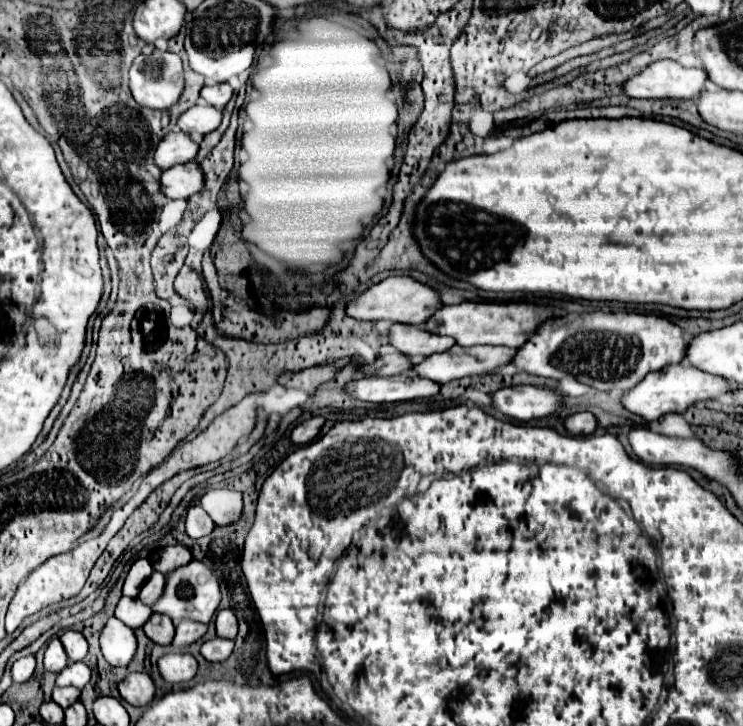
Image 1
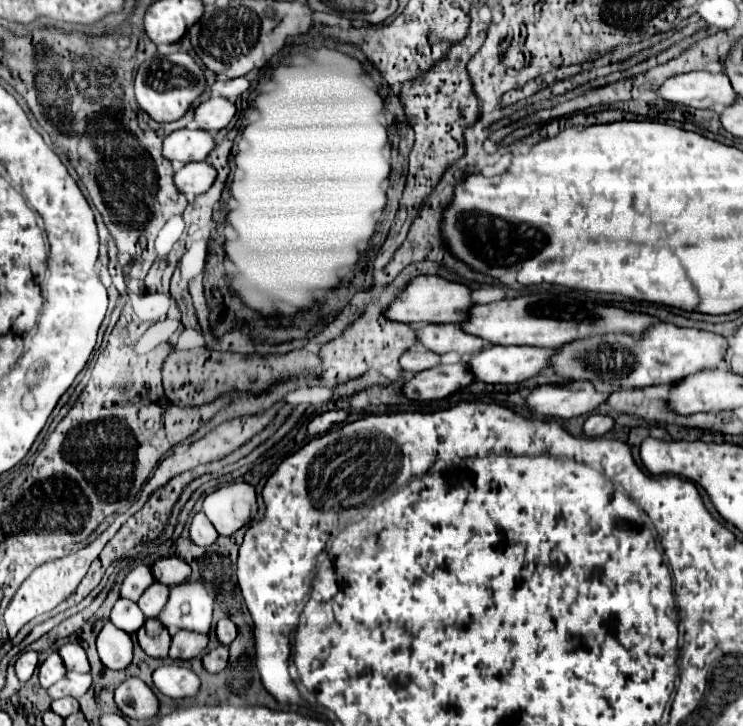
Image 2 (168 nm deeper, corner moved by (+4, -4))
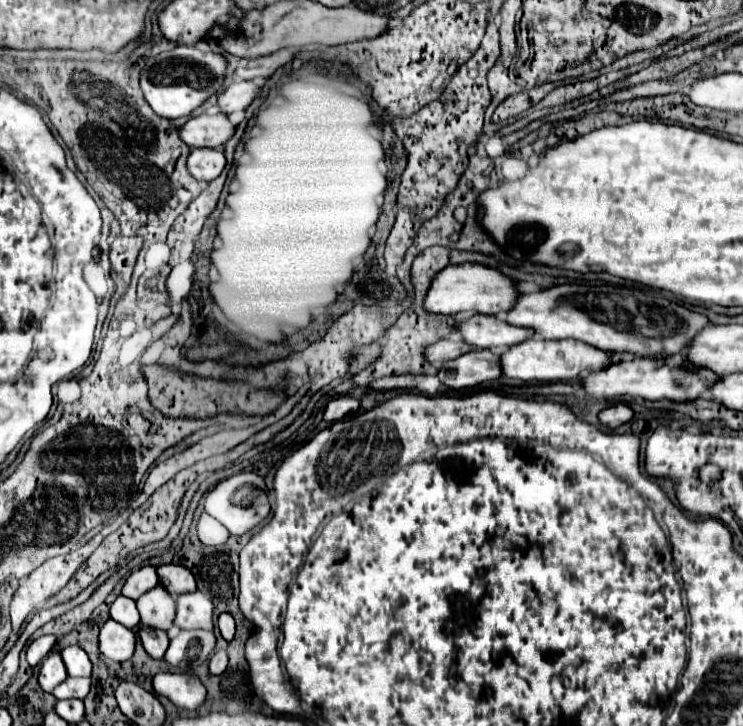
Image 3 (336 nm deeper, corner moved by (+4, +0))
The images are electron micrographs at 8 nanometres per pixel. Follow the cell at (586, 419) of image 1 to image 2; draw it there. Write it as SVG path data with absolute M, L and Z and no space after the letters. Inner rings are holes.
M590 415L584 425L582 425L582 431L586 437L600 437L604 435L606 431L610 431L614 425L614 421L606 415Z

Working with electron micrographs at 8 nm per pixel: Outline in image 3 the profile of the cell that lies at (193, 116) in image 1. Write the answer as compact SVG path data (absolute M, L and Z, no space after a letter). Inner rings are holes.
M240 81L228 85L220 95L218 95L218 105L222 107L224 113L234 113L234 111L246 111L248 105L260 95L260 87L252 81Z

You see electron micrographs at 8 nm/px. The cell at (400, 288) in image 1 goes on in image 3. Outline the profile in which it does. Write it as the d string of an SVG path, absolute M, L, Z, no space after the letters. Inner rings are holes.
M460 263L460 265L448 265L434 277L432 287L426 295L424 307L426 311L448 313L448 315L456 315L468 309L474 309L484 315L498 315L498 313L510 311L516 305L518 297L520 297L520 291L516 287L516 281L506 277L498 269L478 265L478 263Z

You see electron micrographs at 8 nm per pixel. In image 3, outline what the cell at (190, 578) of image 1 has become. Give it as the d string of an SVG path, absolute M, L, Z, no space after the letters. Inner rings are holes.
M184 593L178 595L178 611L176 611L176 619L174 623L180 629L206 629L212 631L214 623L212 623L212 601L200 593Z

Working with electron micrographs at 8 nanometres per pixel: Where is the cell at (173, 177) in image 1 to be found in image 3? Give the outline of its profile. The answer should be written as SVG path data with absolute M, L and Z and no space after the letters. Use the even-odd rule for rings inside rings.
M210 147L194 149L188 157L188 169L190 169L192 177L204 179L204 181L216 179L222 173L224 165L226 165L224 151L210 149Z

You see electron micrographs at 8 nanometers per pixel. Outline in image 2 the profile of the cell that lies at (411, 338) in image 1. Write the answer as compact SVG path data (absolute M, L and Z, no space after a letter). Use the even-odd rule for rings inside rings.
M424 325L416 329L416 341L436 355L456 351L462 359L486 345L486 341L478 341L478 337L466 337L458 325Z

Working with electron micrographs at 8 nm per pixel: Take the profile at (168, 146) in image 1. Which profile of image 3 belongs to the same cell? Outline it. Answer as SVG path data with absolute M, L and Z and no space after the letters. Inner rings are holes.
M226 113L198 115L198 117L192 117L180 129L180 137L192 149L196 149L196 147L220 149L234 135L234 131L236 131L236 127L230 123Z

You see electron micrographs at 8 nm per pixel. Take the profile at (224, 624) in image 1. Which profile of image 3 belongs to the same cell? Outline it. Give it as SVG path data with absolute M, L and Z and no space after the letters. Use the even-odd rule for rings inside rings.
M222 613L222 615L218 617L218 627L220 627L222 637L224 637L226 641L232 641L232 637L234 637L236 633L236 623L230 613Z

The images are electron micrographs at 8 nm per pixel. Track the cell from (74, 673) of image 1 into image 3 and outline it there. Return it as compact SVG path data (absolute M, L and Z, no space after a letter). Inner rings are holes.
M68 677L62 685L58 685L52 695L56 699L84 699L90 691L90 679L74 679L74 677Z

